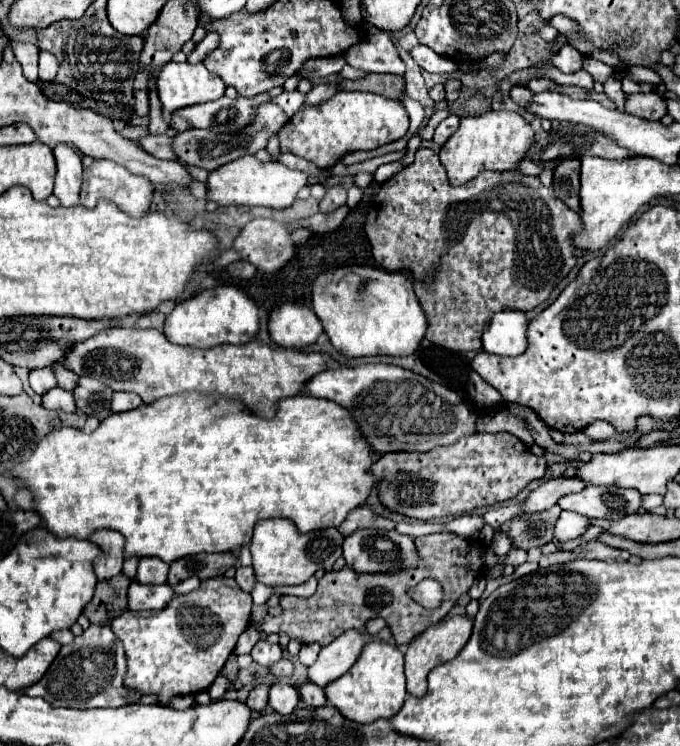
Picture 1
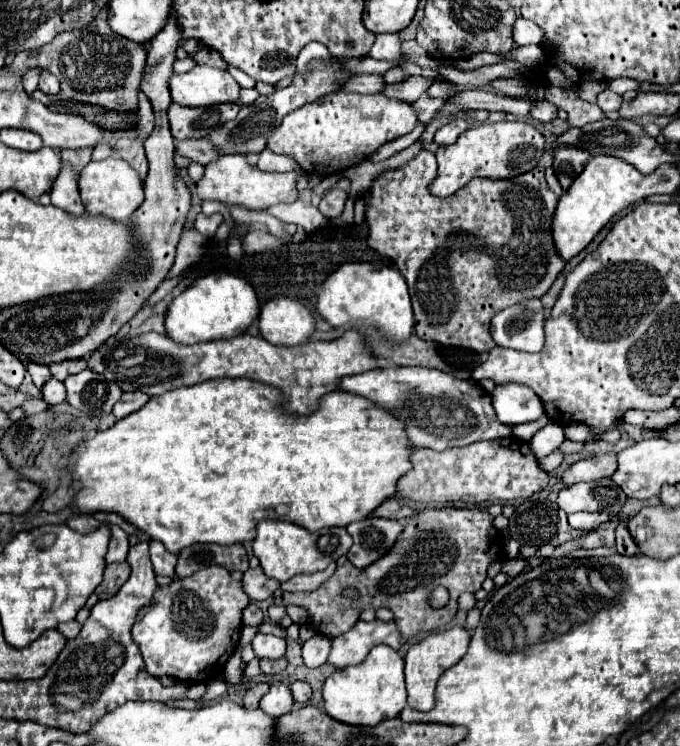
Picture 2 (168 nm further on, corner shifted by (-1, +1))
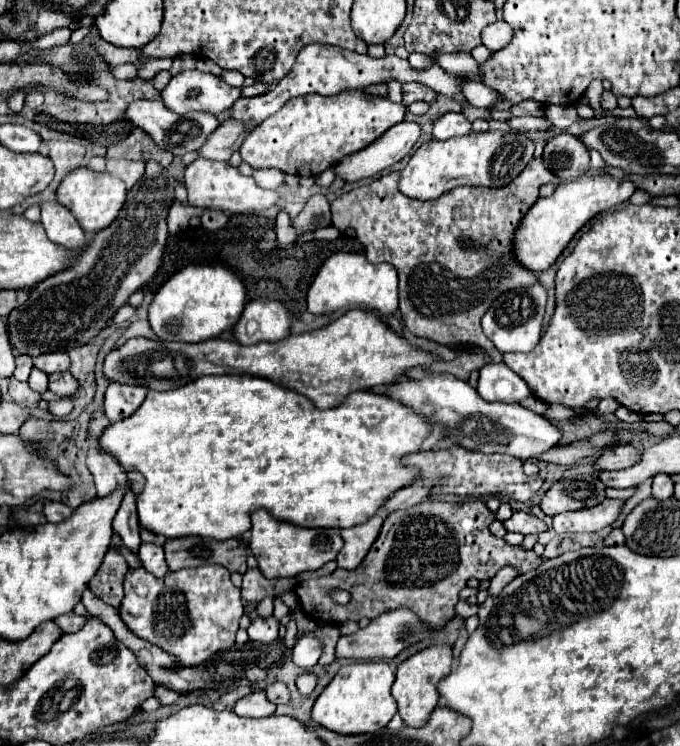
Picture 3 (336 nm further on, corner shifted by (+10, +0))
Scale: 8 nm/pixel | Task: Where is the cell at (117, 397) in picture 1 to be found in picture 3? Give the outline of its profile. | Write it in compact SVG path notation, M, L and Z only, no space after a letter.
M111 382L105 392L105 414L111 422L119 422L131 416L139 404L145 400L147 388L133 384L117 384Z

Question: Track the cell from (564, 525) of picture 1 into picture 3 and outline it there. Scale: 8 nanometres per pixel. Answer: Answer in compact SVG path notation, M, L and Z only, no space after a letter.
M607 498L597 508L585 508L577 512L565 512L553 516L553 530L563 534L563 532L599 532L607 526L611 526L623 508L623 500L613 500Z

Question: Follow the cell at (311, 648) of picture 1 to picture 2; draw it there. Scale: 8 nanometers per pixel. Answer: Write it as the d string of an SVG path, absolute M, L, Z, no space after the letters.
M314 635L306 643L302 643L302 657L308 667L320 667L326 663L330 653L330 639L324 635Z

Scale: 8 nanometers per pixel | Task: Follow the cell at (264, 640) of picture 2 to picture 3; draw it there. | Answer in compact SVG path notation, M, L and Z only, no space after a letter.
M257 616L257 618L251 622L251 626L247 628L249 640L261 642L261 644L273 642L273 640L277 638L277 630L279 630L279 622L277 622L273 616L269 616L269 618Z

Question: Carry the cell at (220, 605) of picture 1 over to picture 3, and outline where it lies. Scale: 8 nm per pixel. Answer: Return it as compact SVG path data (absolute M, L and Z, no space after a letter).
M199 566L199 568L183 568L177 572L169 572L163 578L155 578L145 572L145 568L135 568L125 574L125 598L119 606L119 616L127 624L127 628L163 648L171 656L179 658L181 664L201 664L211 658L219 650L227 650L235 642L235 632L239 628L239 618L243 616L241 592L233 586L229 572L223 566Z

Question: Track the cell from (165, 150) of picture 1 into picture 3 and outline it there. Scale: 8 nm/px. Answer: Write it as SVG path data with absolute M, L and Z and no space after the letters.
M225 120L219 128L211 134L205 146L199 150L203 158L209 160L229 160L235 150L241 148L243 140L253 132L253 128L245 128L239 120Z

